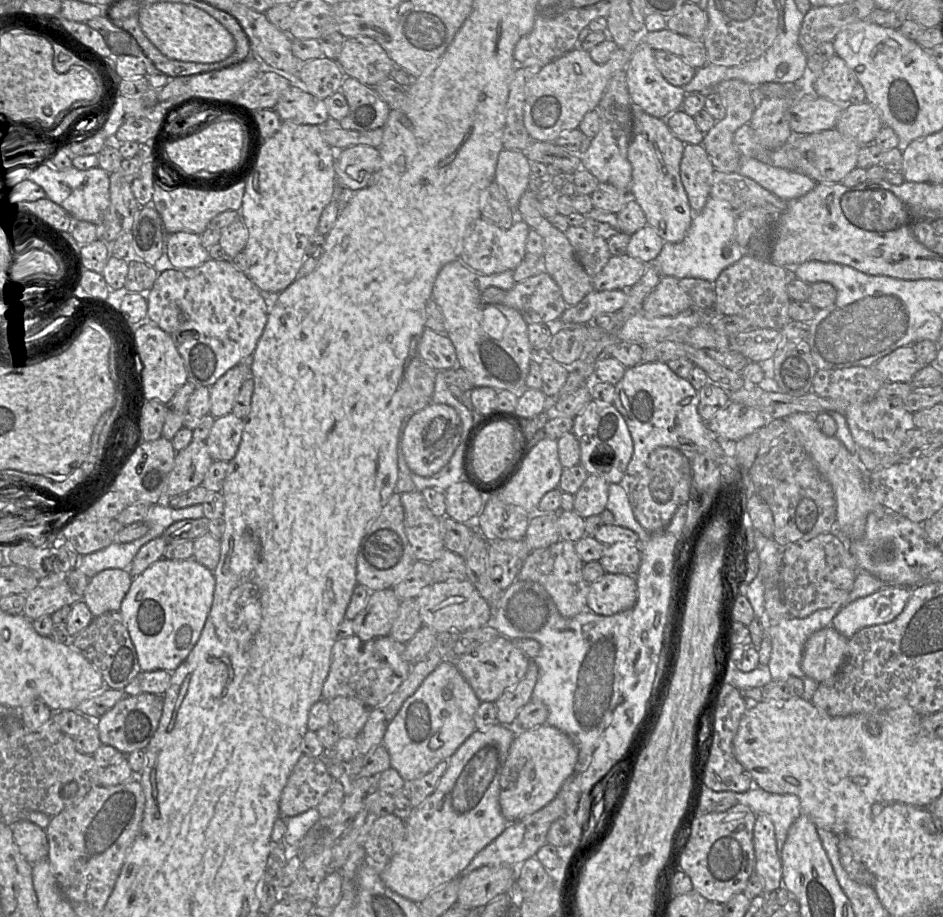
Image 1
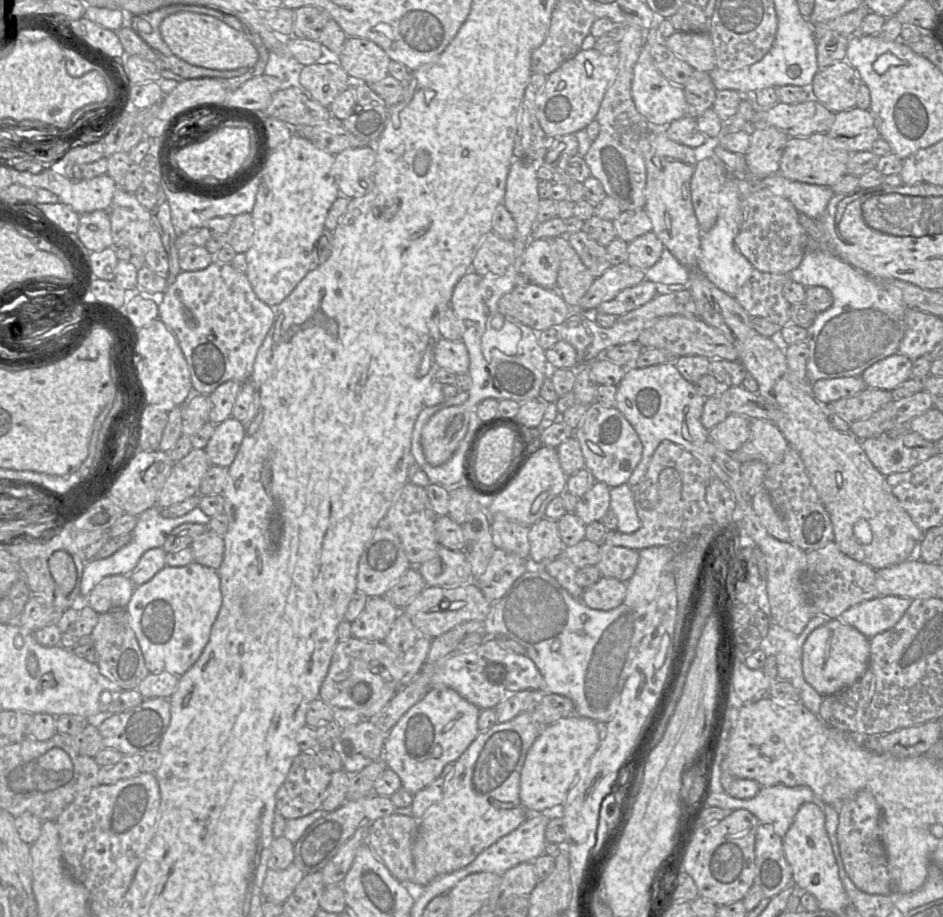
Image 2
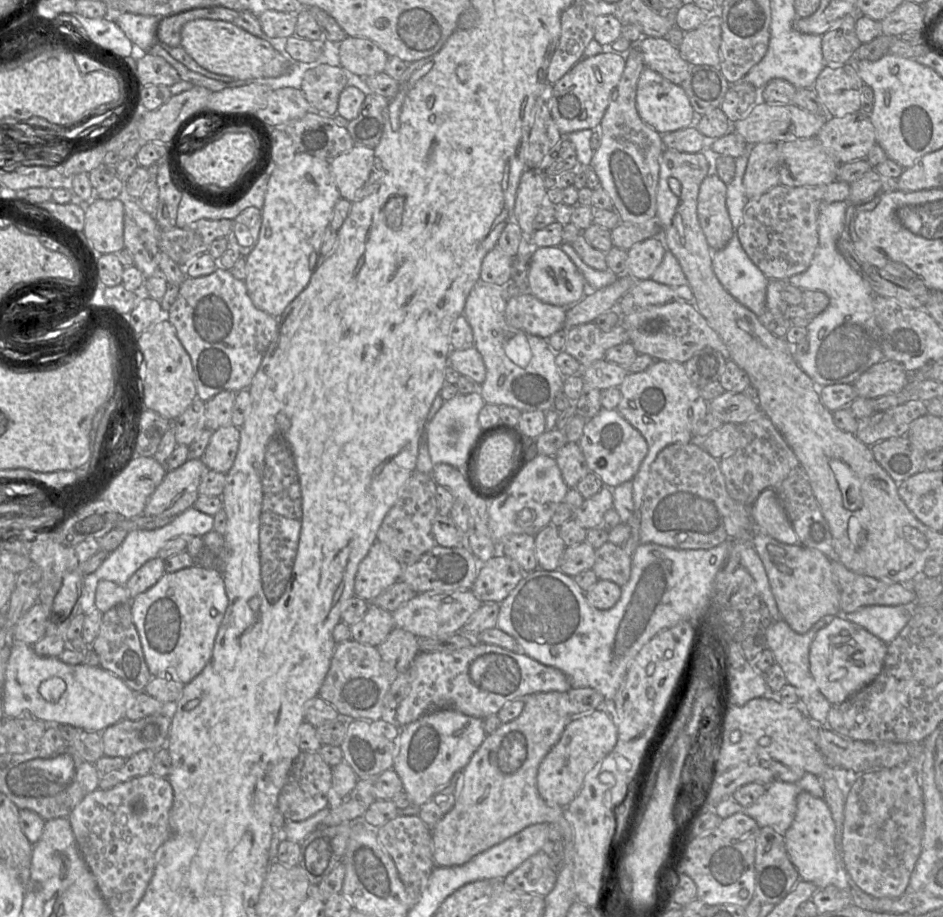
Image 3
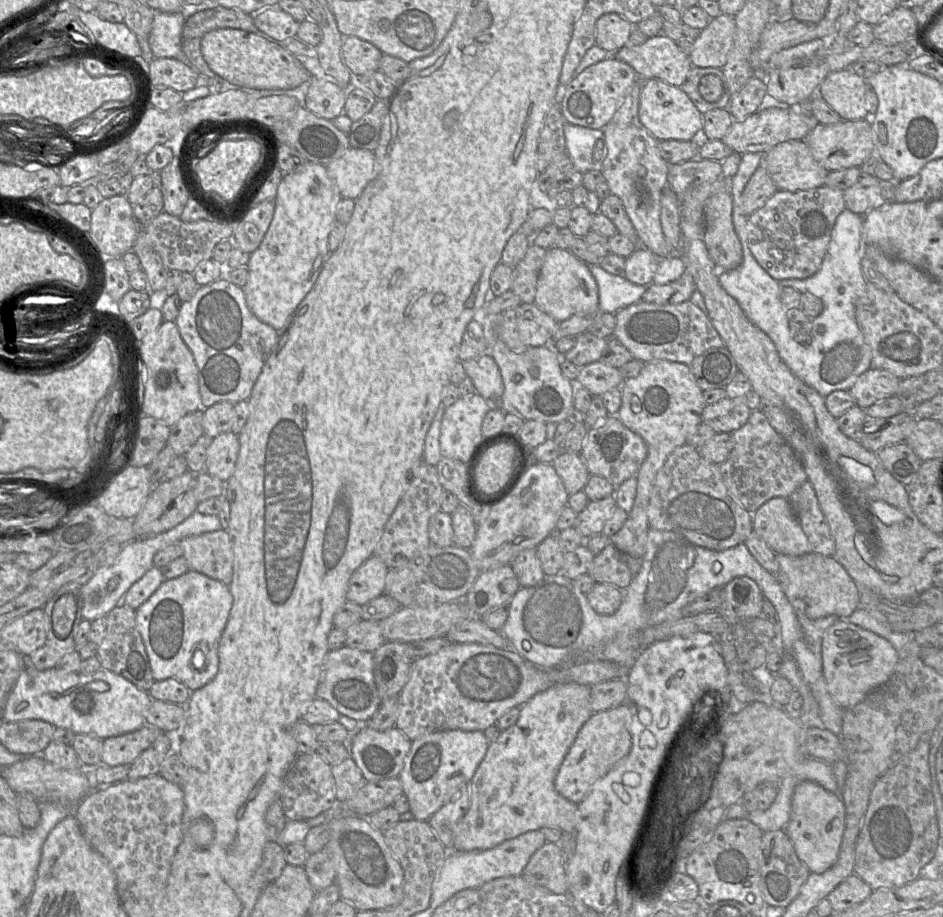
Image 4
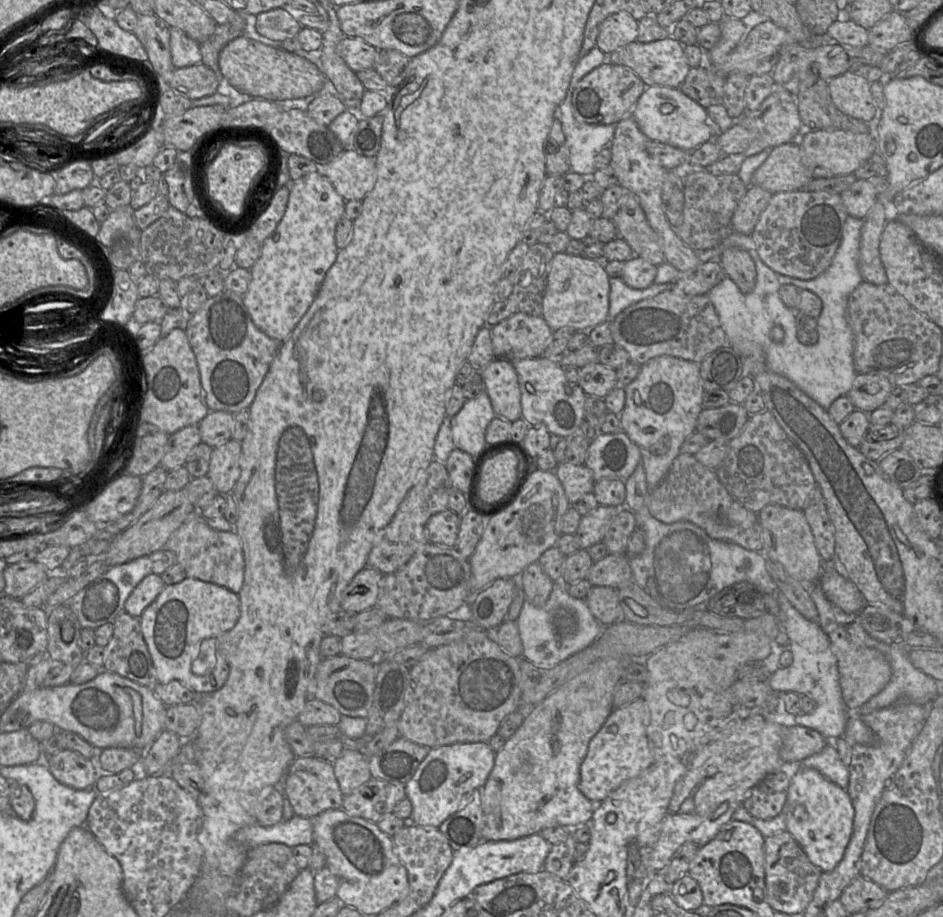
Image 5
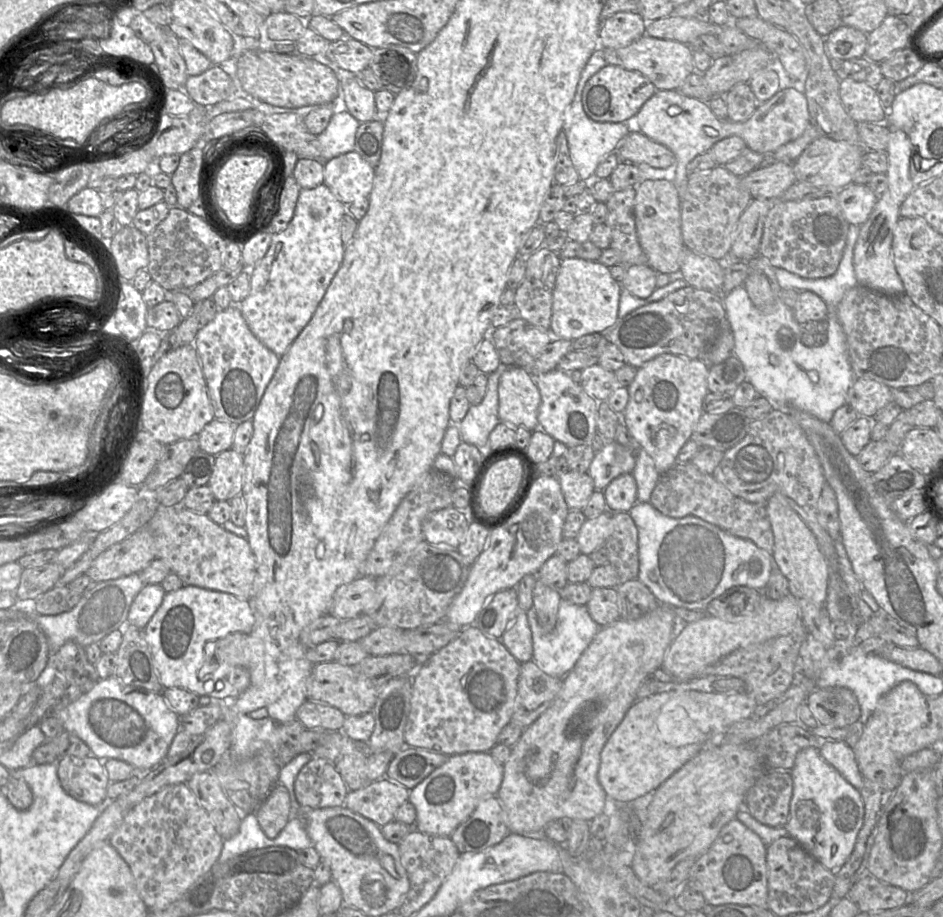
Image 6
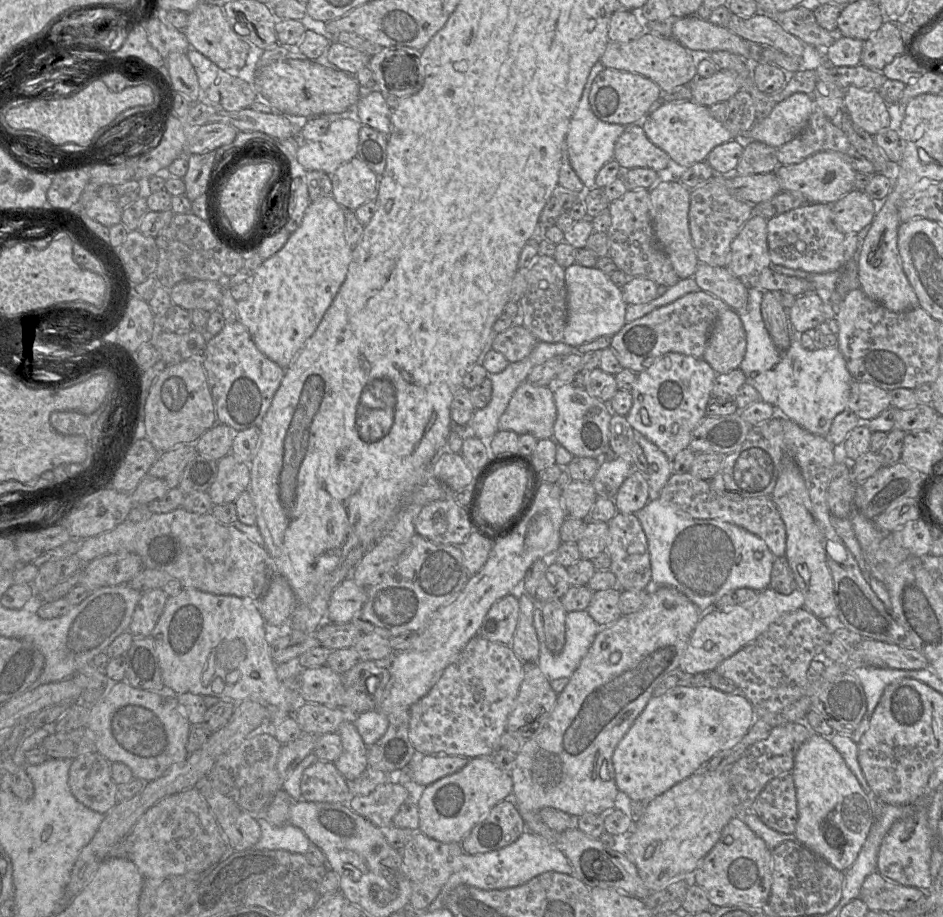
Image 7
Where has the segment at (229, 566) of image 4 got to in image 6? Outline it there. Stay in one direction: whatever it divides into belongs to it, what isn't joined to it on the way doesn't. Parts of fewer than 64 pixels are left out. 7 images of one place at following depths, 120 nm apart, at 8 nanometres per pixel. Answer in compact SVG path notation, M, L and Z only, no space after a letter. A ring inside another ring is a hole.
M182 506L159 507L147 523L155 542L155 556L163 560L184 583L210 590L226 592L242 600L253 596L253 585L256 577L256 559L248 540L237 536L223 526L213 522L207 514L200 514Z

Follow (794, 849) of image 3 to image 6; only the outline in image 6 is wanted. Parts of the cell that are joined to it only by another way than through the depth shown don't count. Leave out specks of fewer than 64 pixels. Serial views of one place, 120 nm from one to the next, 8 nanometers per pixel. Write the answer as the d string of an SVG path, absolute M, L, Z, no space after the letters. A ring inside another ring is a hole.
M810 746L798 752L790 770L793 791L790 801L790 814L785 828L791 838L796 840L805 851L824 867L836 871L842 867L851 855L857 835L864 822L864 803L858 789L820 755L818 747Z

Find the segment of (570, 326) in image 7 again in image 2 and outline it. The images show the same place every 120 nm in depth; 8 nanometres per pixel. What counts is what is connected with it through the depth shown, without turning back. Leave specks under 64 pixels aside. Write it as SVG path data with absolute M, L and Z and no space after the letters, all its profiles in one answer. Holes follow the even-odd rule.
M532 238L524 251L524 267L533 283L556 289L559 258L547 239Z

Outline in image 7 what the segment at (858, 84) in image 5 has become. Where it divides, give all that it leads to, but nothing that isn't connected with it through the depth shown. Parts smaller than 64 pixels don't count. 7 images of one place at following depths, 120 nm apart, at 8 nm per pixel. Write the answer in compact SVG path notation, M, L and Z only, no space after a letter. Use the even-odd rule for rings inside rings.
M850 86L845 90L845 106L855 125L875 136L889 128L890 116L887 104L877 90L865 90Z

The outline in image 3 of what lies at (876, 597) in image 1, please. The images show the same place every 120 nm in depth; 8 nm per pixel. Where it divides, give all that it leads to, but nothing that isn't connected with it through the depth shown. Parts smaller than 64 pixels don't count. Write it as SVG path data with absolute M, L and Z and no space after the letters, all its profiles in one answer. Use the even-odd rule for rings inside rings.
M868 605L842 615L888 644L907 624L911 616L911 606Z

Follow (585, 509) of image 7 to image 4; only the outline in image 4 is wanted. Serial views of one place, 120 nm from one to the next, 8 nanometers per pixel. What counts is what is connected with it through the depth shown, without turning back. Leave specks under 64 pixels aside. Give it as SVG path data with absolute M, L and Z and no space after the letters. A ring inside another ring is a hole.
M562 451L553 466L570 495L584 489L590 473L579 453Z

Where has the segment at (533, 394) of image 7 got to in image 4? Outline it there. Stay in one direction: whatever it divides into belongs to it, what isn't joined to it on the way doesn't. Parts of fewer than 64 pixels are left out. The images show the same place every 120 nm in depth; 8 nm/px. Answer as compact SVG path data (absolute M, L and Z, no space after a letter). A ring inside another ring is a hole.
M484 354L461 362L467 376L473 381L477 393L483 396L493 407L500 408L504 385L499 366L493 357Z

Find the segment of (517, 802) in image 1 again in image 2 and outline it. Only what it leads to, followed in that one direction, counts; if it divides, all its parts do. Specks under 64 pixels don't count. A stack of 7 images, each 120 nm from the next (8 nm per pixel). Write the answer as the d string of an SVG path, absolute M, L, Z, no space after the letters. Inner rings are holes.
M572 715L542 727L530 747L520 776L520 800L532 813L555 813L564 804L569 789L596 752L603 726L589 718Z

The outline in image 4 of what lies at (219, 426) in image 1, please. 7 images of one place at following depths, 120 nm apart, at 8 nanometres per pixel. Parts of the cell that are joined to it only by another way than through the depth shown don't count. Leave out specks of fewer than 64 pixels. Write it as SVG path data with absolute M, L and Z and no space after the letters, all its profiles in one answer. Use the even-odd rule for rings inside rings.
M232 431L212 439L204 471L226 483L232 476L239 453L239 437Z

